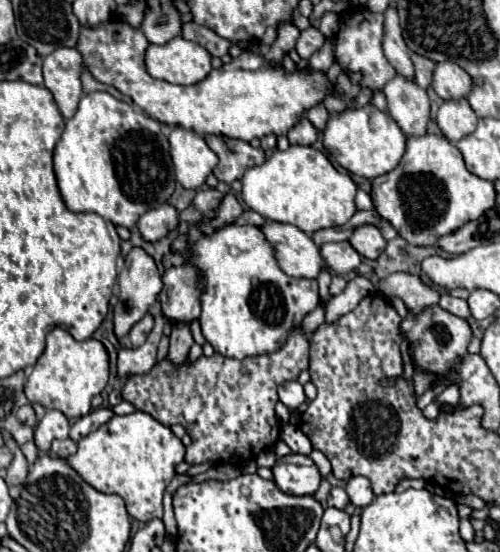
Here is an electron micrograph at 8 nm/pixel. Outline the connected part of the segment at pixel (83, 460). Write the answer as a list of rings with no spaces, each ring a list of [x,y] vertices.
[[[143,411],[131,415],[115,415],[111,421],[101,425],[79,441],[77,453],[67,457],[67,463],[97,491],[121,495],[127,513],[137,521],[151,521],[163,517],[163,495],[175,467],[185,459],[185,445],[171,433],[169,427],[155,421]]]

